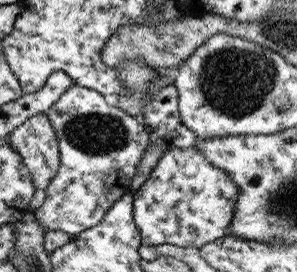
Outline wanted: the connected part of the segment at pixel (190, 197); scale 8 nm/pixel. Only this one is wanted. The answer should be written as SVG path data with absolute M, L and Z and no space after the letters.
M172 149L162 154L161 160L151 170L149 178L133 193L133 220L140 232L141 245L173 244L175 246L201 248L225 236L229 232L235 213L239 188L231 176L213 166L196 150Z

